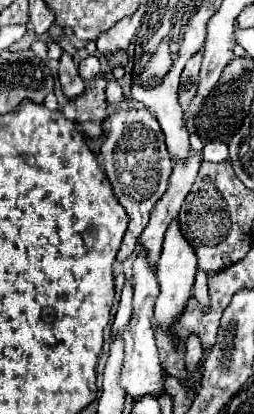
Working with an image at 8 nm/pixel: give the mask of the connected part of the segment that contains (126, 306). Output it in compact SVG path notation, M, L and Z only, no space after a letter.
M126 280L124 288L122 288L122 298L120 298L120 306L112 324L112 336L120 334L124 330L124 326L130 322L132 316L132 282Z

